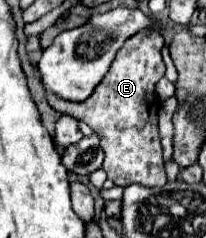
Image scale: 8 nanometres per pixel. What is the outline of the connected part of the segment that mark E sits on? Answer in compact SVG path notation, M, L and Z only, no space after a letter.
M145 29L127 39L115 57L115 69L109 69L103 81L95 87L91 97L85 101L67 103L57 95L47 93L47 101L53 109L69 113L71 117L85 121L99 137L101 149L105 151L103 169L107 177L121 187L139 183L143 187L163 187L165 167L161 159L161 143L157 131L157 111L159 99L155 105L155 83L165 75L165 63L161 57L163 37Z

